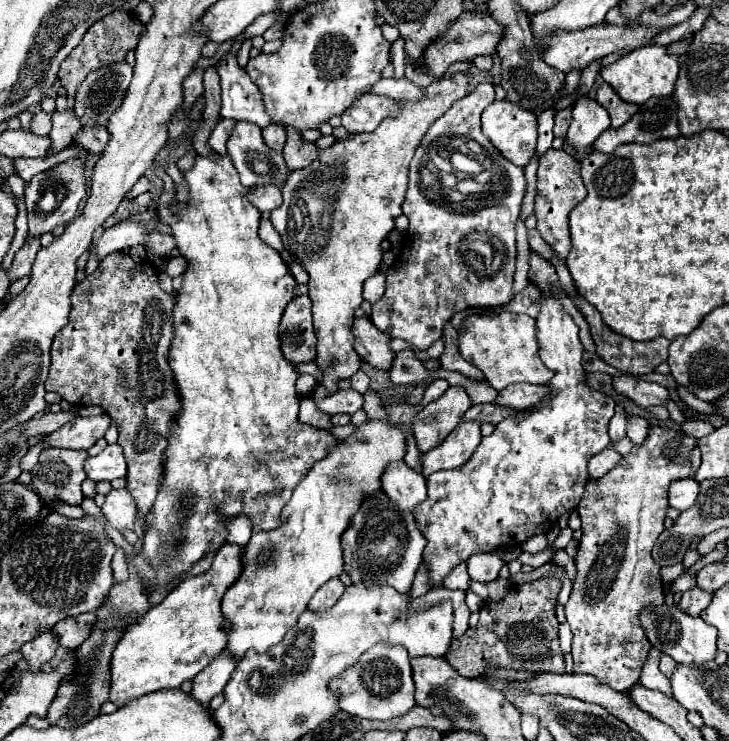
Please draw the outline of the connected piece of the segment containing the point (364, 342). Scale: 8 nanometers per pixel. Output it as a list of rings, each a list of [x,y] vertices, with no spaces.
[[[360,317],[352,325],[352,335],[356,339],[356,353],[376,369],[390,369],[394,351],[390,351],[390,335],[378,331],[368,317]]]

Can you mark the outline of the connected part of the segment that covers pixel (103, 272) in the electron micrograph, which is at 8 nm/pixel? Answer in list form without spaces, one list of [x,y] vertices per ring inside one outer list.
[[[110,253],[98,269],[84,277],[72,289],[70,321],[60,329],[52,341],[52,363],[46,379],[46,391],[58,393],[70,405],[98,405],[118,425],[118,445],[124,449],[128,461],[128,485],[142,517],[148,515],[156,499],[158,483],[162,477],[162,451],[166,447],[166,427],[170,415],[178,411],[178,393],[168,367],[168,349],[174,335],[172,307],[174,295],[164,293],[158,287],[158,271],[148,261],[136,263],[128,253]]]

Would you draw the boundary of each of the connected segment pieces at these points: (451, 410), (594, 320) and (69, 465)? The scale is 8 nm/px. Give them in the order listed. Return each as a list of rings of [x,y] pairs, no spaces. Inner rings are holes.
[[[448,387],[442,397],[428,403],[414,421],[414,437],[420,453],[424,455],[438,447],[458,427],[470,405],[472,403],[462,387]],[[428,415],[434,415],[432,423],[424,423],[424,417]]]
[[[578,297],[578,309],[582,311],[582,315],[586,317],[588,325],[590,325],[590,333],[592,333],[592,339],[596,343],[596,353],[612,367],[624,371],[624,373],[632,373],[632,375],[644,375],[644,373],[652,373],[656,365],[660,365],[662,361],[666,361],[668,357],[668,345],[670,341],[664,339],[664,337],[656,337],[652,341],[632,341],[628,337],[622,337],[618,335],[616,331],[612,331],[606,323],[602,323],[602,317],[600,313],[590,305],[586,303],[582,297]]]
[[[46,449],[32,469],[32,487],[48,503],[60,501],[66,505],[80,505],[80,485],[86,479],[84,461],[86,451]]]

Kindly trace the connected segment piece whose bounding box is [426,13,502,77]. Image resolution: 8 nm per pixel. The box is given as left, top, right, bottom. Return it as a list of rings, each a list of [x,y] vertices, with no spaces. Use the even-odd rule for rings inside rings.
[[[462,13],[446,31],[446,35],[430,45],[426,51],[426,73],[440,77],[456,61],[470,61],[476,55],[492,55],[496,51],[498,39],[502,37],[502,27],[486,13]]]

